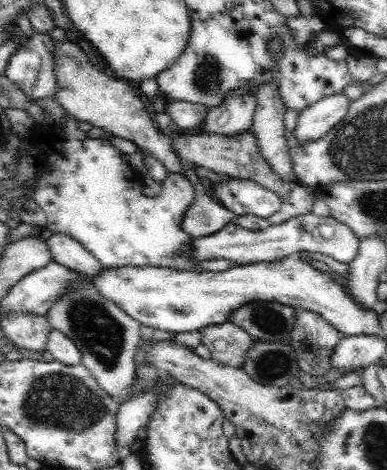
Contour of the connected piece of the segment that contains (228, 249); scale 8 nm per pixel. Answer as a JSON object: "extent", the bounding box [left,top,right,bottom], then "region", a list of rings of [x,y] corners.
{"extent":[187,212,361,265],"region":[[[309,212],[297,215],[280,224],[269,225],[260,231],[250,231],[229,221],[216,233],[191,239],[187,248],[197,260],[228,259],[232,265],[251,265],[283,259],[293,252],[311,251],[333,257],[339,263],[351,263],[357,255],[361,241],[351,233],[351,229],[333,216],[317,216]]]}

